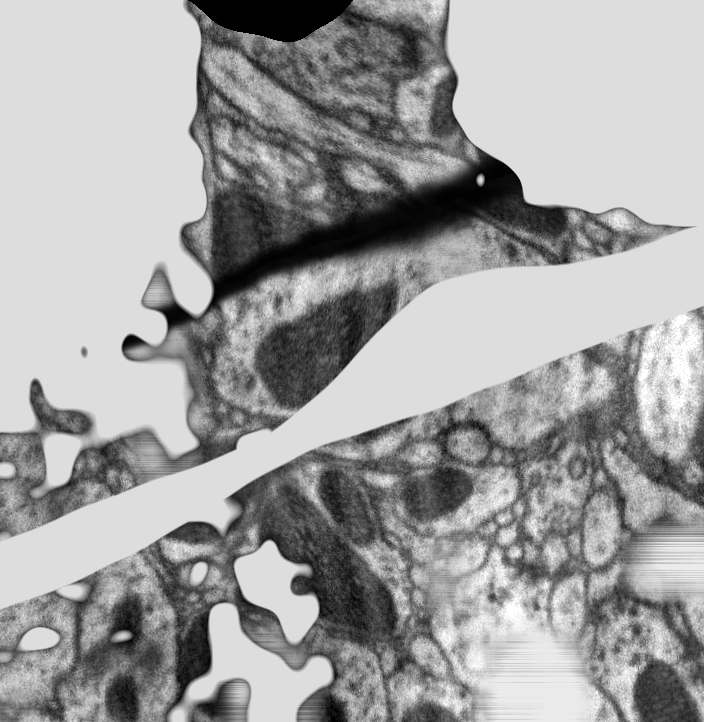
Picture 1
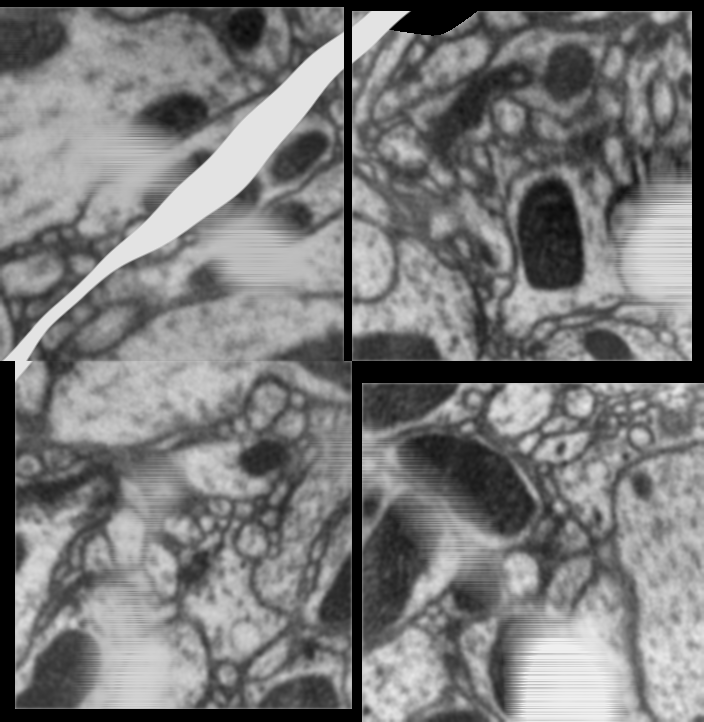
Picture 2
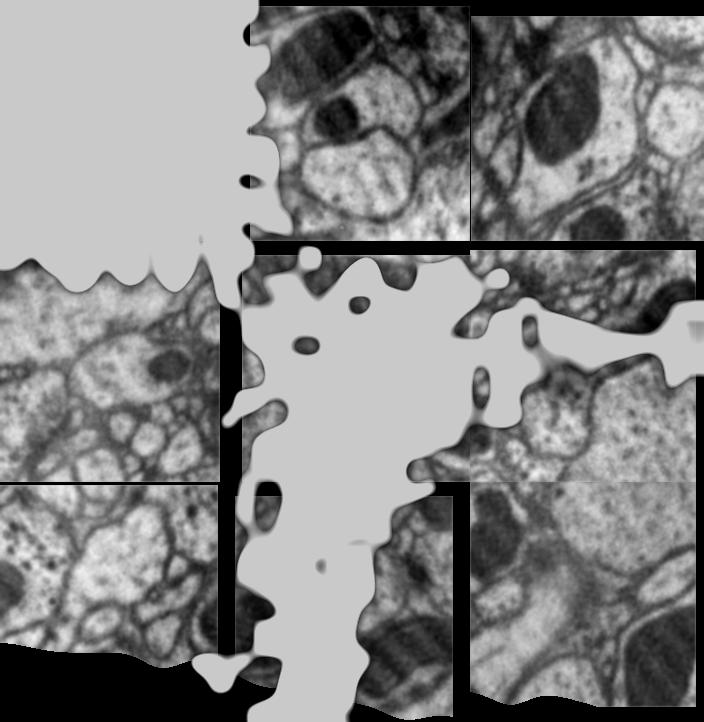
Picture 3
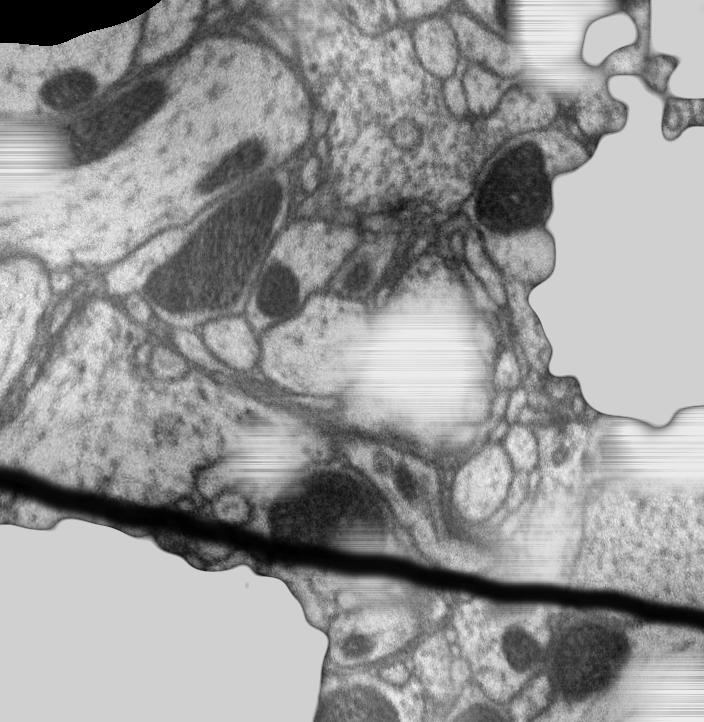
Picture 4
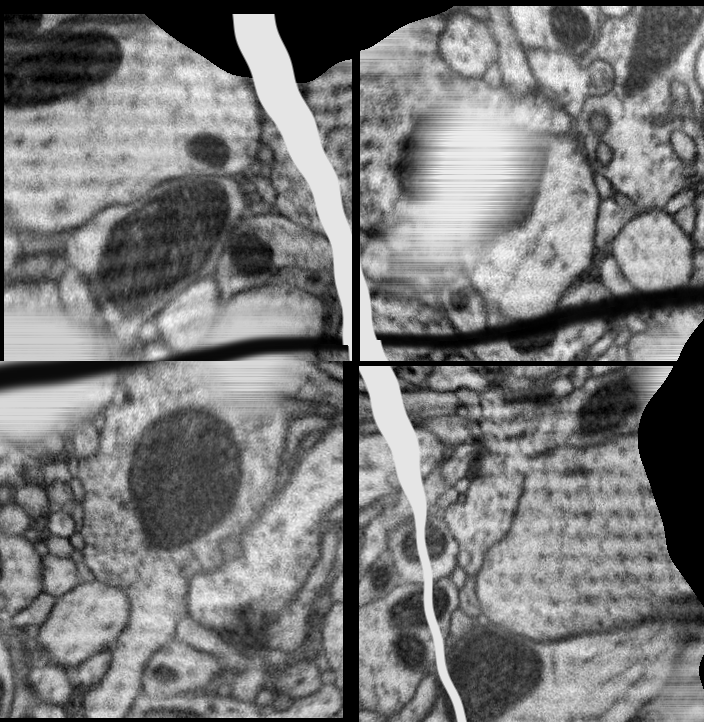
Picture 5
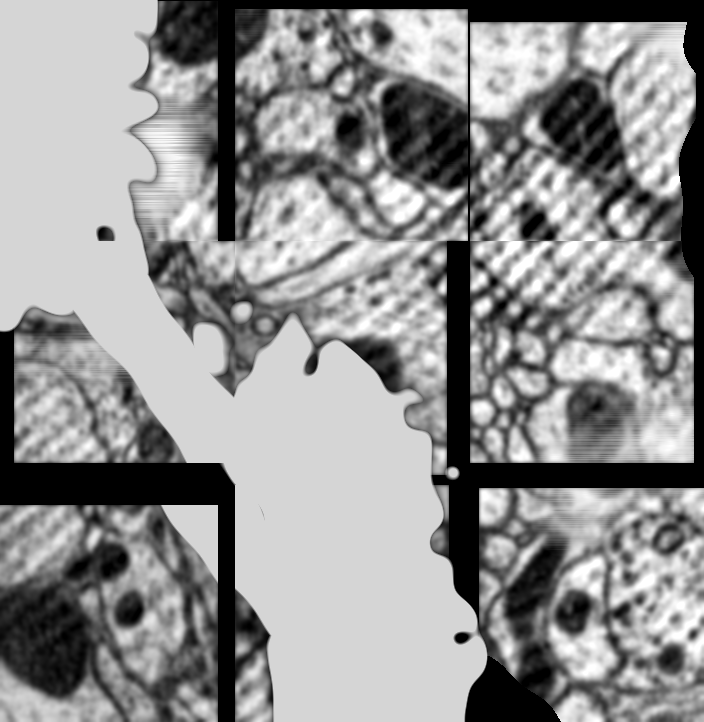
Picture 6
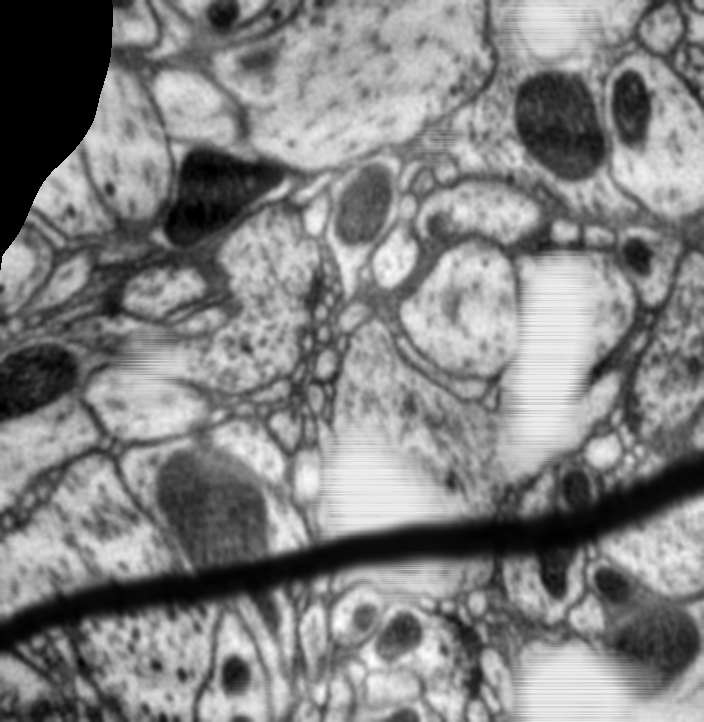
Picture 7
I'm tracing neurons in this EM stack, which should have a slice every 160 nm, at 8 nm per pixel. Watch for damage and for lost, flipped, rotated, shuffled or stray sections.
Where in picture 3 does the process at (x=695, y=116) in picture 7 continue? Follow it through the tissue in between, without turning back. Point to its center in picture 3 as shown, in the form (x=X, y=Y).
(x=581, y=134)

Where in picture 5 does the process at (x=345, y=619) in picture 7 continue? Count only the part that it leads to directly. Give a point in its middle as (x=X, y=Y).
(x=181, y=666)

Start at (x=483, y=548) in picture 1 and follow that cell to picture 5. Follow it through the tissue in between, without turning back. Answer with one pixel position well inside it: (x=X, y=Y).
(x=61, y=578)

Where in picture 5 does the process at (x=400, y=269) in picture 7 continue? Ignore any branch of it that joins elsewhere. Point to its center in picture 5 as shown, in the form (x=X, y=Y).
(x=193, y=316)

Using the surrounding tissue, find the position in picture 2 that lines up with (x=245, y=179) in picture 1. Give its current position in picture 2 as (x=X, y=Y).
(x=433, y=169)

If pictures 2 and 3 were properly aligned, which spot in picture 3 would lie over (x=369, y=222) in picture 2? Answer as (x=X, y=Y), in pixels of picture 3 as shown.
(x=394, y=136)

